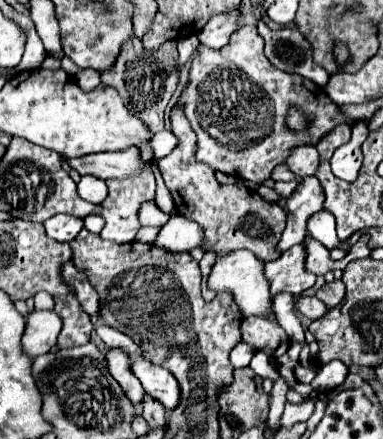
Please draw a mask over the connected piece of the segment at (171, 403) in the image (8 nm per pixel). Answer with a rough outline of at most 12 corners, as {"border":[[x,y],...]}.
{"border":[[142,356],[130,368],[144,392],[166,410],[178,404],[178,384],[168,370]]}

